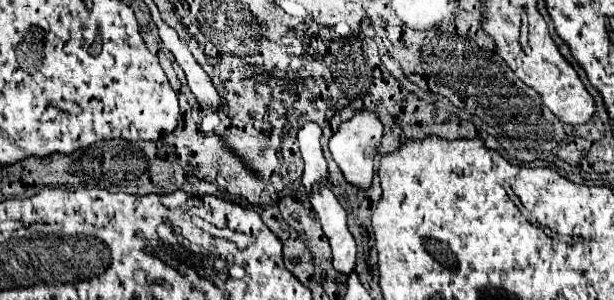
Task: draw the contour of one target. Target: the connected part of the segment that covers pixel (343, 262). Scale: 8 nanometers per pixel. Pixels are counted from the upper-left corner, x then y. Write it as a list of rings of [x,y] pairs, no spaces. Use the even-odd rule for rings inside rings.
[[[318,182],[318,186],[310,190],[308,198],[320,218],[326,238],[330,240],[334,268],[342,274],[350,274],[356,264],[356,244],[346,224],[346,210],[326,186],[326,182]]]

